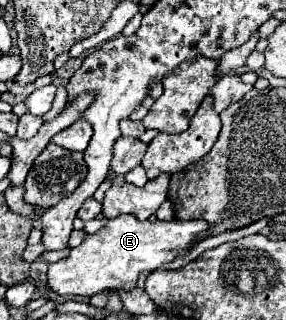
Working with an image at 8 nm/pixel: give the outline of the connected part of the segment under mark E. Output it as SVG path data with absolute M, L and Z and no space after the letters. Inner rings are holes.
M120 215L104 223L96 233L74 247L68 257L48 265L46 287L58 295L80 295L92 297L108 289L132 291L140 273L154 271L164 263L170 263L178 255L188 253L194 245L192 239L198 233L208 231L206 221L138 221L134 215Z

